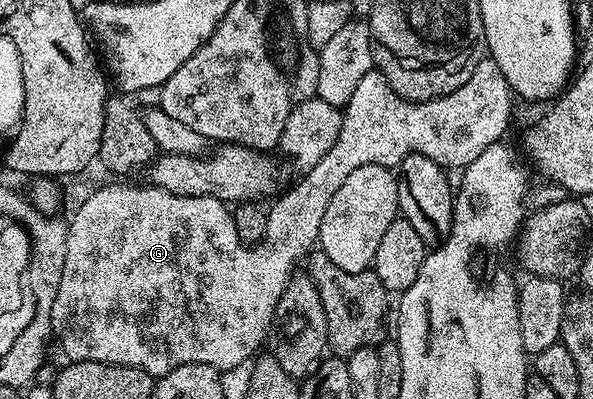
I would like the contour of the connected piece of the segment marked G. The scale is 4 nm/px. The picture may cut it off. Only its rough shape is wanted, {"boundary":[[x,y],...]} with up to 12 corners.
{"boundary":[[484,58],[436,100],[357,82],[254,246],[212,196],[84,198],[52,310],[68,361],[252,359],[361,166],[465,169],[506,137]]}

